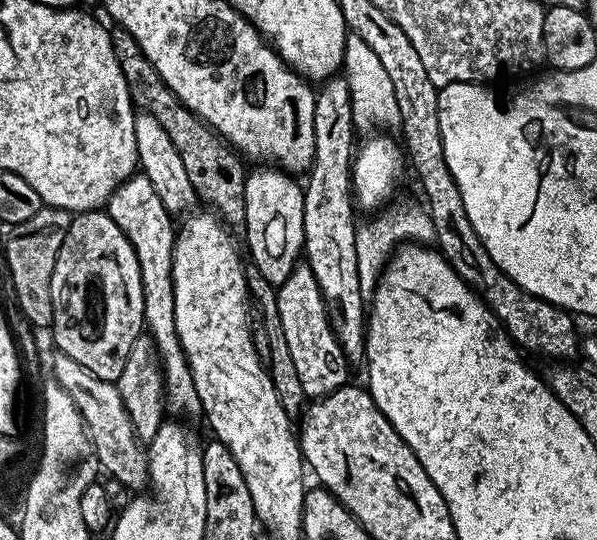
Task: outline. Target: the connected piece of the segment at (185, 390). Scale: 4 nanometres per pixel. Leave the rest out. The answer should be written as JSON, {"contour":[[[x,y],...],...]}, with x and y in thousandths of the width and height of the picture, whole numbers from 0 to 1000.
{"contour":[[[236,317],[226,319],[224,326],[201,339],[194,354],[188,354],[188,361],[178,370],[174,391],[188,406],[188,413],[194,413],[201,428],[208,428],[214,450],[221,450],[221,465],[228,465],[228,487],[235,487],[235,524],[241,535],[238,593],[243,615],[265,644],[265,667],[271,670],[271,704],[278,715],[278,746],[283,763],[291,769],[337,767],[338,748],[328,731],[328,709],[322,702],[315,665],[295,620],[295,569],[288,517],[293,407],[280,393],[275,376],[268,376],[268,361],[261,361],[255,339],[248,339],[248,331]]]}

